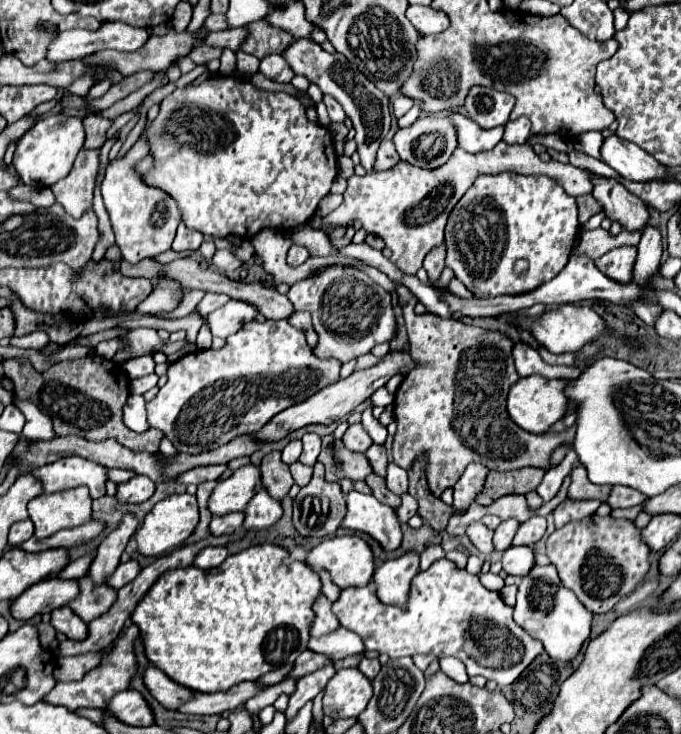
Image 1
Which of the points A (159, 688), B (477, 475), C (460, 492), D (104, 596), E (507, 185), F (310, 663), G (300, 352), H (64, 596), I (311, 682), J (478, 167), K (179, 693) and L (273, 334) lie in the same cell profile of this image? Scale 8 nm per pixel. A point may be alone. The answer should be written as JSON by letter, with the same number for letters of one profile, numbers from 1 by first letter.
{"A":1,"B":2,"C":2,"D":3,"E":4,"F":5,"G":6,"H":7,"I":8,"J":9,"K":1,"L":6}

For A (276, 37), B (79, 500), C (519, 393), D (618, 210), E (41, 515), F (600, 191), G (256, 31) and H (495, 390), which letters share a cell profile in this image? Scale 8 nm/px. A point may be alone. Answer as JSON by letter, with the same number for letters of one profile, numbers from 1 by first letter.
{"A":1,"B":2,"C":3,"D":4,"E":2,"F":4,"G":1,"H":5}

